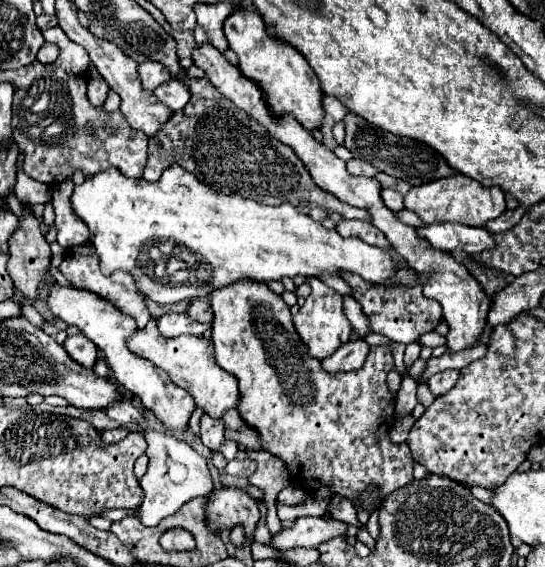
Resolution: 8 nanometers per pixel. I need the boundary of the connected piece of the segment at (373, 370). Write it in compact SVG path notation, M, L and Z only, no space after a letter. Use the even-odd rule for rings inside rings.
M241 281L241 283L235 283L235 285L227 285L223 289L217 289L211 293L211 307L213 307L213 313L215 313L215 321L213 321L213 345L215 345L215 355L217 355L217 363L231 375L237 377L239 381L239 393L241 393L241 399L239 399L239 405L237 405L237 411L239 415L243 417L245 423L249 423L261 437L261 449L263 451L269 451L271 455L279 457L285 467L287 467L287 473L291 477L291 483L309 491L309 493L317 493L321 487L327 487L333 495L339 495L339 497L345 497L353 503L353 507L359 507L359 509L365 509L367 513L373 513L381 507L383 503L383 497L391 495L395 489L401 489L403 485L411 483L413 481L413 459L411 459L411 451L407 447L407 443L403 442L399 445L391 443L389 439L389 429L391 425L395 423L395 395L389 391L387 387L387 373L393 369L393 355L391 355L391 349L387 345L383 347L371 347L371 353L365 361L365 367L357 369L357 371L349 371L349 373L327 373L323 367L321 367L321 361L311 357L307 353L307 347L303 345L299 333L295 331L293 327L293 321L291 321L291 311L289 307L285 305L285 301L271 293L269 287L265 283L255 283L255 281ZM369 487L377 487L377 497L373 497L367 489Z

